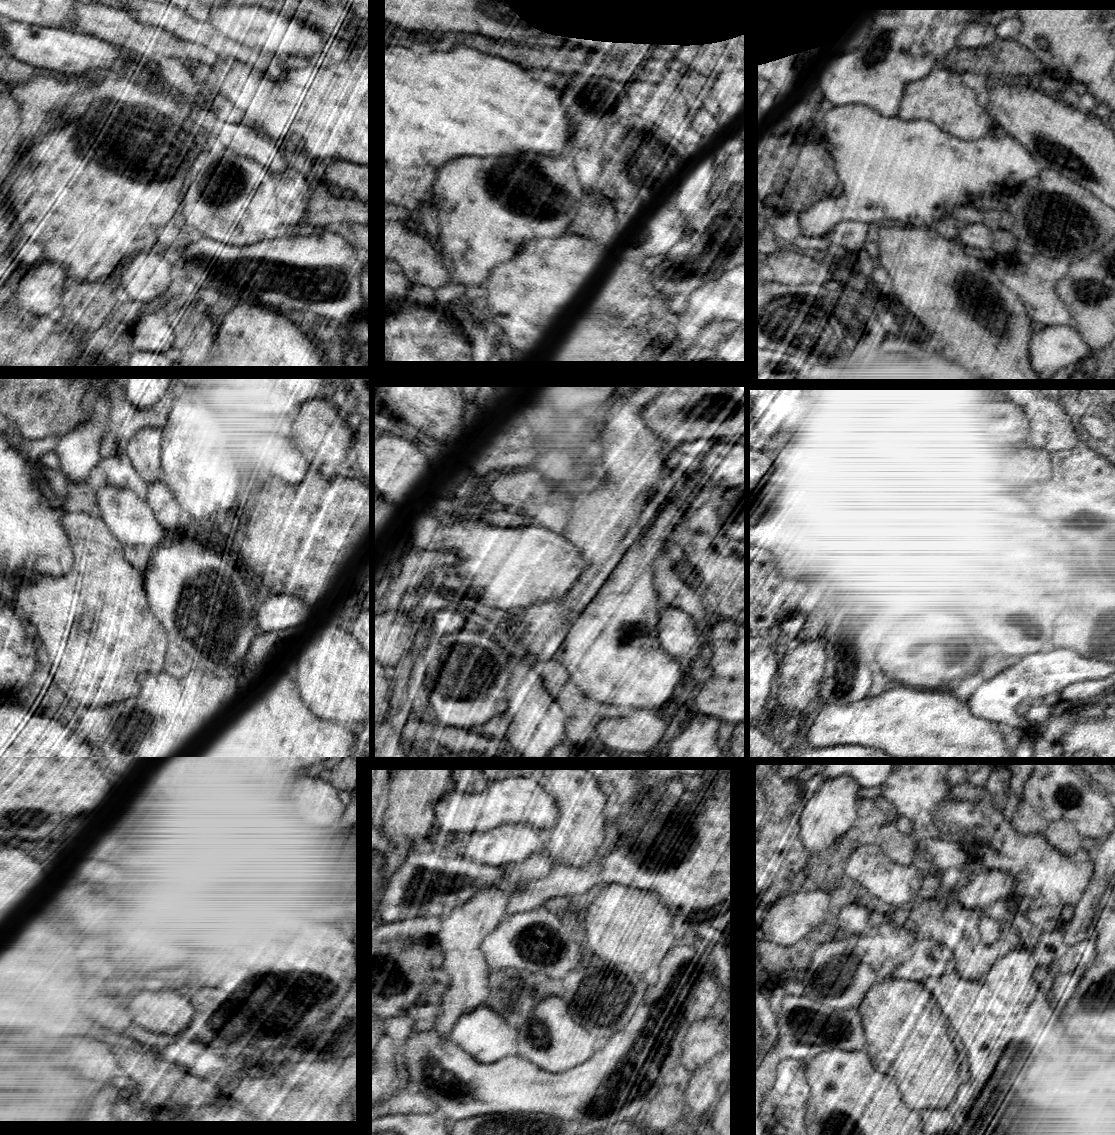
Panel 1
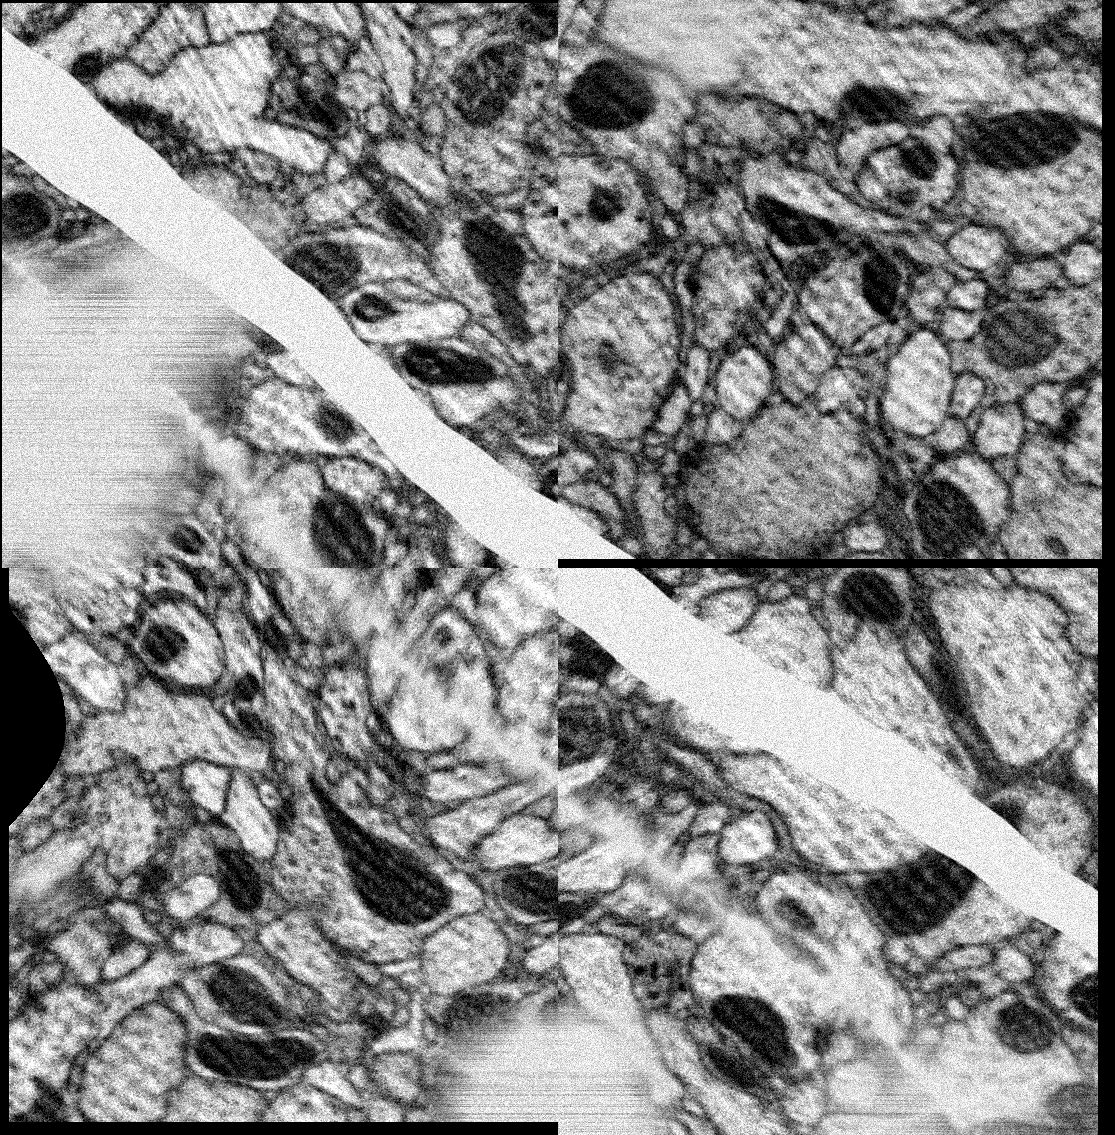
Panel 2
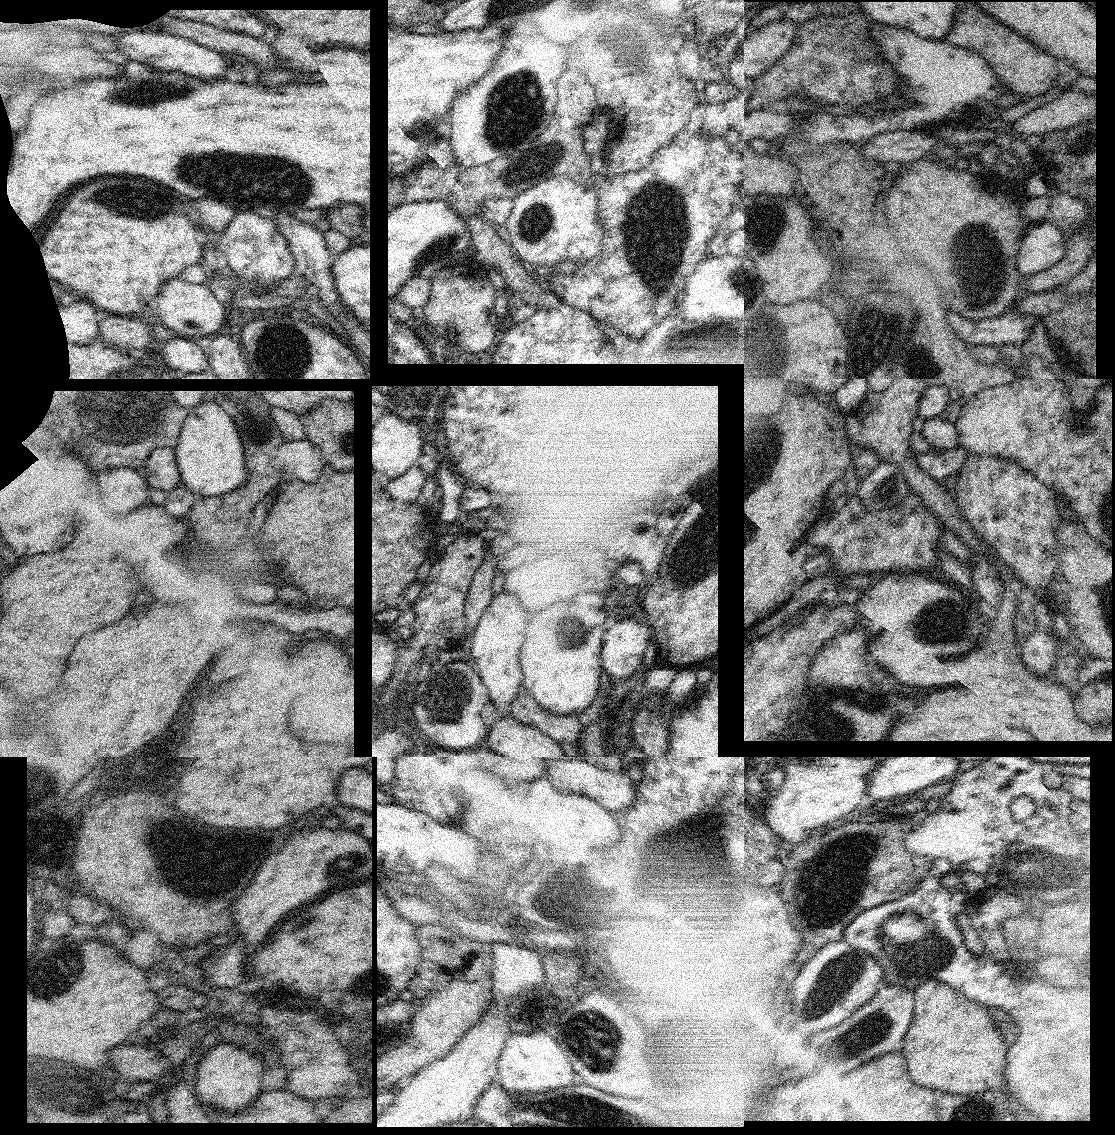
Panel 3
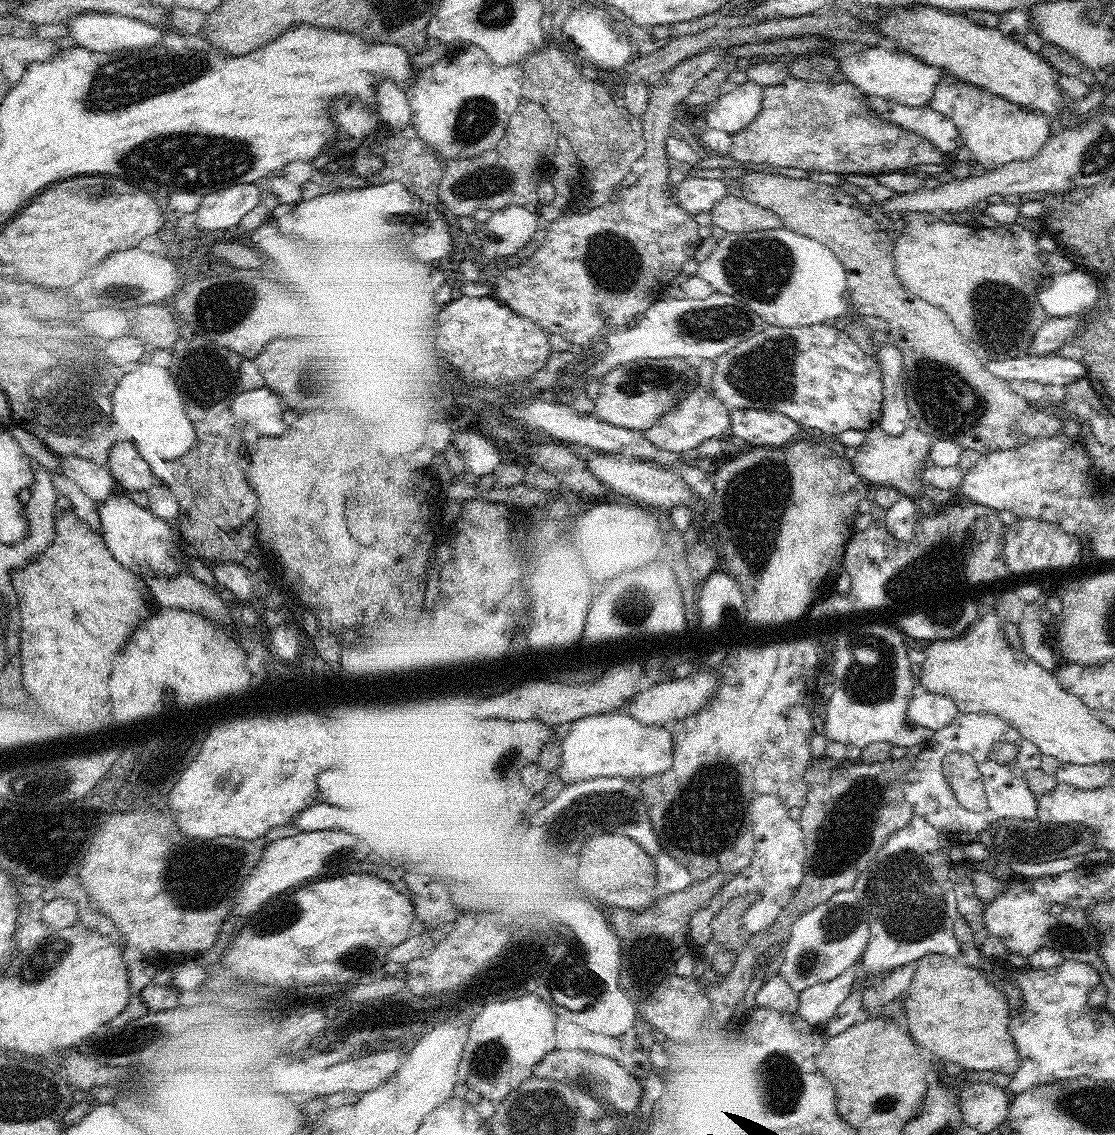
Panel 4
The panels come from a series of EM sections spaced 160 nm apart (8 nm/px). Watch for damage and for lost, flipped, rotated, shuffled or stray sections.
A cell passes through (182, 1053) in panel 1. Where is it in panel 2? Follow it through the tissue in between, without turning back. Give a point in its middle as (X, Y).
(803, 1104)

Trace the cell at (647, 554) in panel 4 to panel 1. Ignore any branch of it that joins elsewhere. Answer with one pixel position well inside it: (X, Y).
(508, 568)

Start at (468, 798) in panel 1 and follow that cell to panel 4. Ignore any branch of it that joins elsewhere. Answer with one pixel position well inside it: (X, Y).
(612, 747)

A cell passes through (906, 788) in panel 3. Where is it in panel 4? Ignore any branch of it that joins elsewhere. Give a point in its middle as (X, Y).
(935, 712)

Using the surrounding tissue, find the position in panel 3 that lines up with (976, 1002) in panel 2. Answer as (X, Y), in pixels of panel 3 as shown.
(103, 956)

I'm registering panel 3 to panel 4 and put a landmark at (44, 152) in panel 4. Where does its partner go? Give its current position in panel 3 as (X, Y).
(69, 155)

